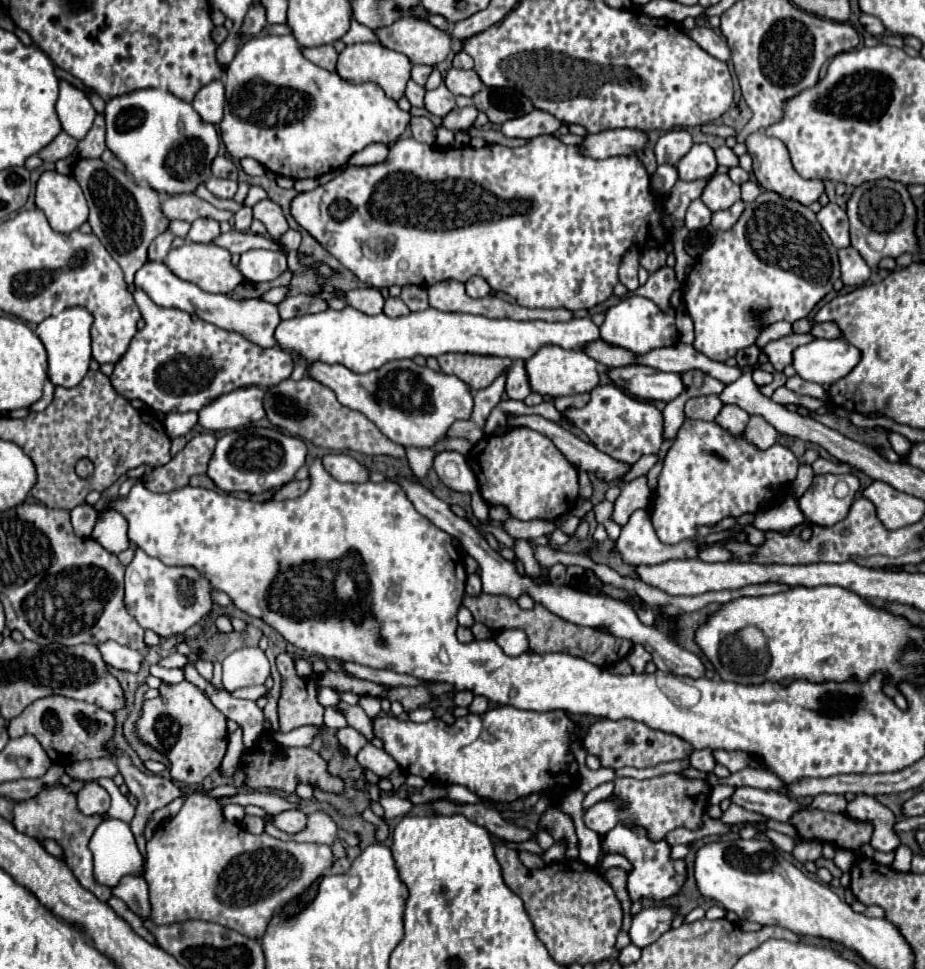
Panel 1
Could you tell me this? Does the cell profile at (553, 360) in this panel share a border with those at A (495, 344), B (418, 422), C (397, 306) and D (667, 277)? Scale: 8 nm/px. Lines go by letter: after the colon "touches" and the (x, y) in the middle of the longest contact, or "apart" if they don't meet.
A: touches (550, 346)
B: apart
C: apart
D: apart

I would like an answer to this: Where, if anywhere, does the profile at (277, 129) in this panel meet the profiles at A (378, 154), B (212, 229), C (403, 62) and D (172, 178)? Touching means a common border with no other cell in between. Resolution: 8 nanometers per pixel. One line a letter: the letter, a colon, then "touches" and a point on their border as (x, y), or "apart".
A: touches (364, 148)
B: apart
C: touches (367, 82)
D: touches (218, 133)

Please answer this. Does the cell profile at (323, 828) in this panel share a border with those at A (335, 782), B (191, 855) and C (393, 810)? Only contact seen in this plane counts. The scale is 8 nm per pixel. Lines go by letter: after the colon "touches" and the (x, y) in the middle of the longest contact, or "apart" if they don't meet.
A: apart
B: touches (296, 840)
C: apart

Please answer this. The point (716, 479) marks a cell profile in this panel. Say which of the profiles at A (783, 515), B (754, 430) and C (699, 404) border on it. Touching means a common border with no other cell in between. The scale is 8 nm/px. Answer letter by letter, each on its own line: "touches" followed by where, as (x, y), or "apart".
A: touches (764, 507)
B: touches (756, 446)
C: touches (698, 419)

